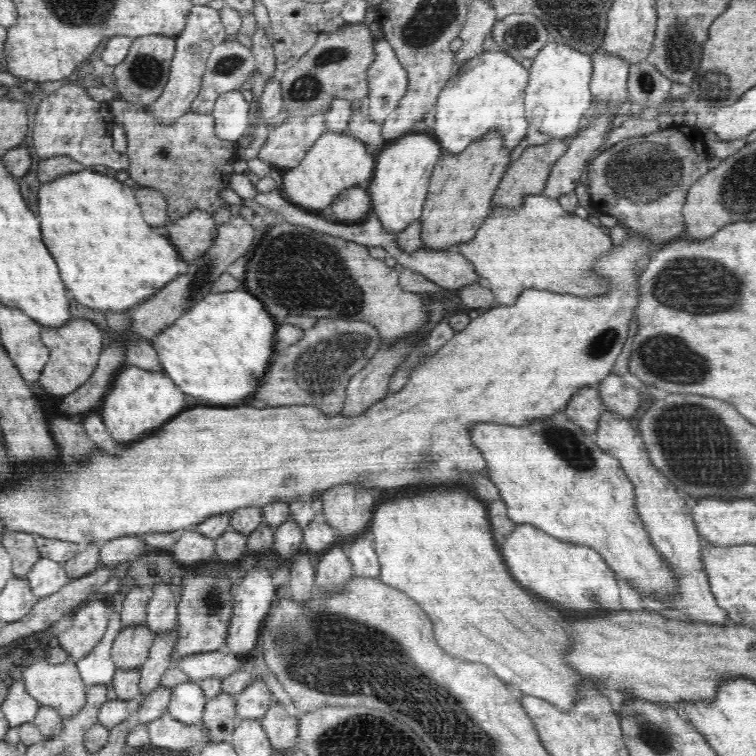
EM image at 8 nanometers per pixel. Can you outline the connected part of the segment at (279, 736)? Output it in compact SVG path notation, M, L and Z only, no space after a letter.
M275 700L260 719L261 728L270 739L274 750L286 750L293 748L298 742L299 719L296 716L289 716L286 707Z

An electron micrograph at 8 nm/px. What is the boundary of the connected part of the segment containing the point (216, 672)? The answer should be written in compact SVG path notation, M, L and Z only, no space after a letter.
M219 650L182 658L173 667L185 672L192 681L199 681L208 677L220 677L223 680L232 671L244 666L243 659Z

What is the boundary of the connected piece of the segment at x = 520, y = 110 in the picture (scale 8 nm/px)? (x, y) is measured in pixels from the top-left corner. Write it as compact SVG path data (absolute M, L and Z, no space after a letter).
M485 51L475 54L467 60L458 72L455 72L446 81L436 102L435 123L431 124L432 135L444 150L444 153L461 153L478 138L484 138L490 132L498 132L503 136L508 149L513 150L520 140L526 137L530 130L526 118L525 98L528 84L529 70L509 54L502 51Z

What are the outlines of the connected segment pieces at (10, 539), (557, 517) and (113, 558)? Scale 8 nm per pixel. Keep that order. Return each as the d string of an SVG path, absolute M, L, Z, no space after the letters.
M6 532L3 534L1 543L10 553L14 577L26 579L34 563L41 557L32 533Z
M564 410L522 427L478 424L470 428L470 440L486 461L486 475L498 487L510 520L517 525L534 525L558 540L590 546L602 555L619 583L624 582L637 588L636 591L643 599L650 599L644 596L652 594L670 596L678 592L678 583L669 564L653 547L649 534L638 518L634 485L620 461L598 448L588 432L566 417Z
M126 535L100 543L100 567L110 565L115 568L119 563L134 561L147 551L146 542L141 535Z

